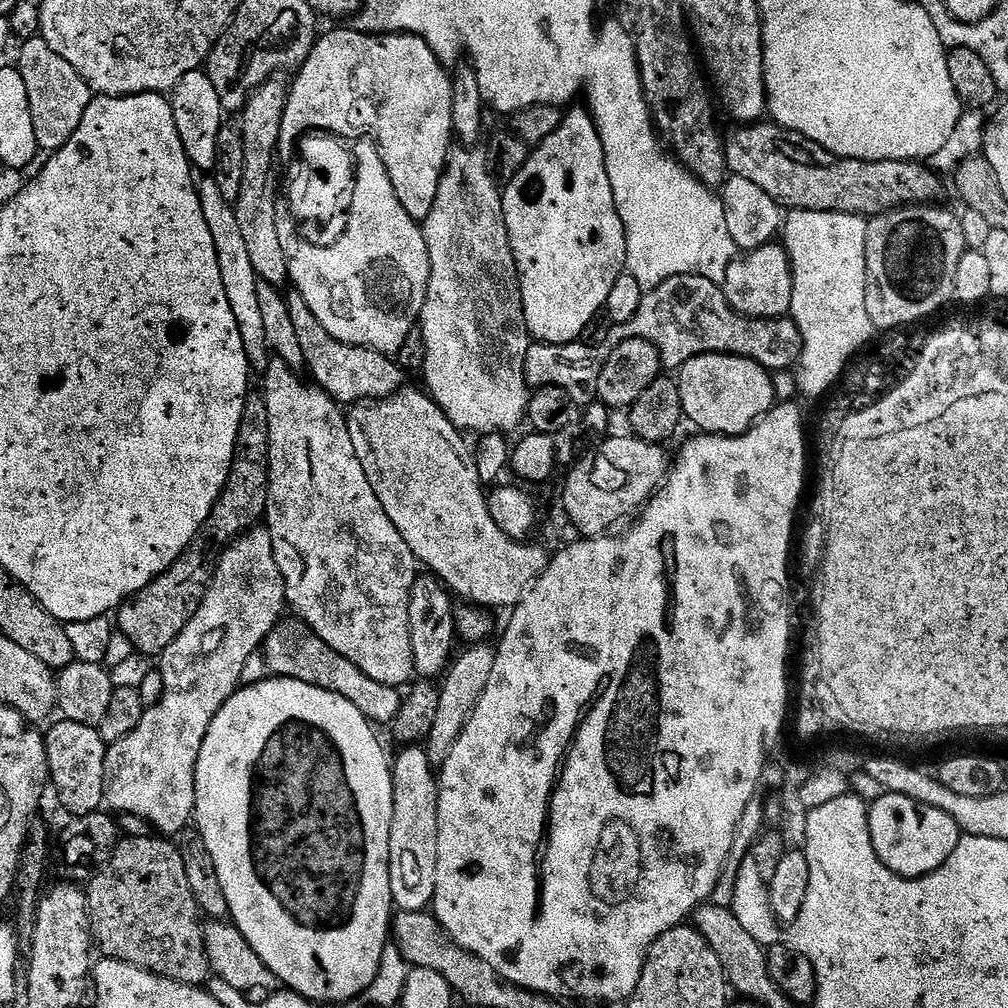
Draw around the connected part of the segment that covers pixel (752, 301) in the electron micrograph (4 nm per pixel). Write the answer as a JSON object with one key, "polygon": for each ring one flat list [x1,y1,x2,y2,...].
{"polygon":[[779,243,763,244,752,252,744,252,733,260,726,270,722,285,722,295,736,312,744,316,753,316,755,320,778,320,787,317,792,310,792,264,788,261,788,252]]}

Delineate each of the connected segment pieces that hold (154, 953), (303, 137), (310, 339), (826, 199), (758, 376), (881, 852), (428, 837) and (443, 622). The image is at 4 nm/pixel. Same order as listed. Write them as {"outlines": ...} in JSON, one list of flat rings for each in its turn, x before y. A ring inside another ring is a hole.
{"outlines":[[[155,835,121,839,108,863,87,881,86,895,88,917,92,919,92,938,101,957,133,964,179,984,200,986,209,979,202,913,194,894,190,894,190,882,186,878,186,868,182,866,180,849,171,839]],[[312,126,300,128,299,136,296,150,299,150,306,169,293,177,287,185,288,213,304,240,325,248,340,240,347,228,348,212,352,208,356,189,355,161,351,151,337,137,318,134,317,129],[310,184,318,184,318,192,314,192,314,196,310,196],[302,188,306,190,306,198,302,198],[294,194,300,194,298,202,292,202]],[[295,290,286,296,290,318,294,321,294,331,298,334,298,343,302,346,302,354,307,371,312,371,311,379,341,406,355,406,361,400,381,400,405,387,404,372,383,352,375,352,369,348,359,348,346,342,338,342,314,318,314,310,306,306,306,298]],[[757,122,747,126,736,126,732,133,724,136,724,153,726,154,726,162,731,175,738,178,747,178,750,182,754,182,754,186,766,190,766,194,770,194,770,198,774,198,781,209,795,210,798,212,845,212,851,216,862,216,871,218,873,216,881,216,883,212,892,212,895,208,906,208,909,204,930,204,939,201,939,196,943,194,944,188,940,185,941,177,933,172,927,163,917,162,914,160,843,160,840,156,834,155,833,152,827,152,822,146,818,146,814,142,810,142,810,138,806,138,802,134,798,134,794,130,786,130,775,122]],[[711,352,690,358,678,370,678,383,687,423,697,424,709,436,741,436,776,407,773,373,758,362,741,356]],[[885,792,877,800,871,801,868,809,868,833,874,854,878,854,878,858,890,871,907,880,929,876,934,870,938,870,938,866,942,866,946,858,954,854,954,846,958,846,962,835,950,814,893,792]],[[404,746,394,756,394,818,390,822,390,894,399,911,423,912,431,905,438,874,438,794,437,773,427,751,420,746]],[[417,575,410,589,410,646,414,646,414,666,416,676,435,681,448,671,453,659,452,647,458,644,456,635,456,608,453,593,449,592,435,576]]]}

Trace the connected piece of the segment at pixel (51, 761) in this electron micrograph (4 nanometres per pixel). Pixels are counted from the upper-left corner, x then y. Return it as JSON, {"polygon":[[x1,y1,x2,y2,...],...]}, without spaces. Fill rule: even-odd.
{"polygon":[[65,719,59,723,46,732,44,742,51,787,56,787,56,796,69,817,99,812,105,803,104,779,109,745,101,738,99,727]]}

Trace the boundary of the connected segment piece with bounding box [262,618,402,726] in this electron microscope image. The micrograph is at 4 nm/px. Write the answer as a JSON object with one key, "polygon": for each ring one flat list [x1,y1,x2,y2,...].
{"polygon":[[299,618,281,619,280,623,270,630,262,645,264,664,269,668,272,676,285,676,294,678,298,682,310,682,310,686,318,686,322,690,330,690,334,694,342,694,358,710,362,710,365,718,372,721,373,725,391,725,394,714,398,714,398,706,402,699,400,688,391,688,382,682,374,682,350,662,350,658,342,658,338,650,330,650,314,630]]}

